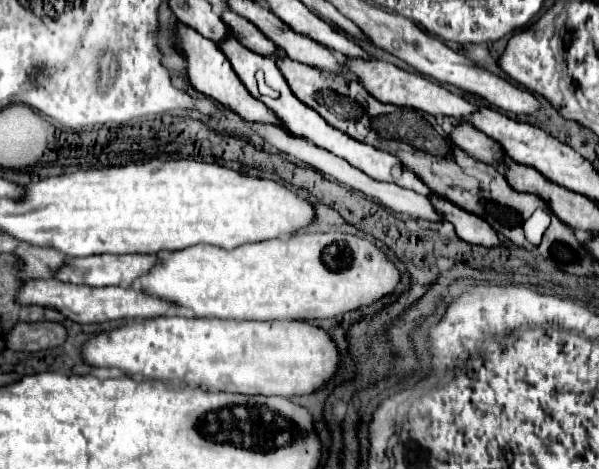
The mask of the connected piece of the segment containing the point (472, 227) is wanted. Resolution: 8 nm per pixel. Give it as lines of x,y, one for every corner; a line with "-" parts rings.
430,197
434,207
456,227
456,233
460,239
472,245
482,247
498,247
502,241
498,239
498,233
482,221
482,217
474,217
474,213
466,213
464,209
458,209
458,205
450,205
450,201
442,201
440,197

